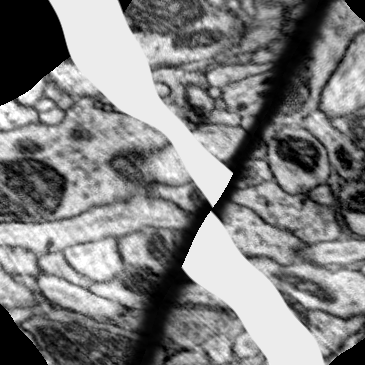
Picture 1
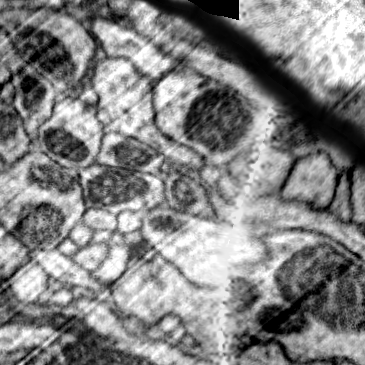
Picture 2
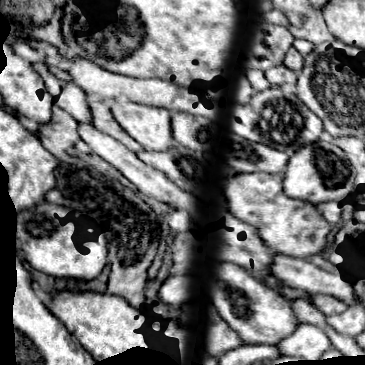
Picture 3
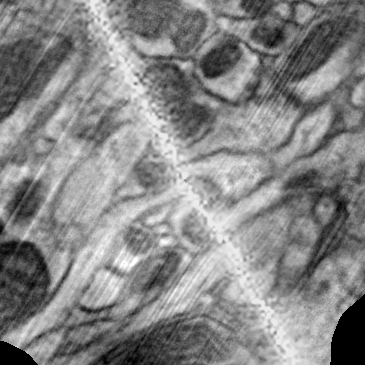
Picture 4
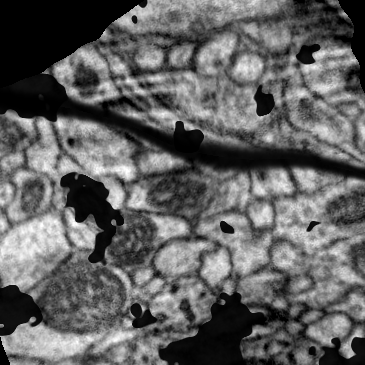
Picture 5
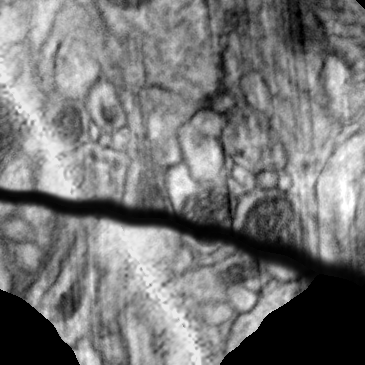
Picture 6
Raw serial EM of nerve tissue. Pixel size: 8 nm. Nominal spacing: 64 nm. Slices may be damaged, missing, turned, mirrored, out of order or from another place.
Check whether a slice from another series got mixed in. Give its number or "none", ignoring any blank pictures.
none

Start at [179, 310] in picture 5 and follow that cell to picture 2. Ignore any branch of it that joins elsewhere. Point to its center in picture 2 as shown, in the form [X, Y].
[91, 254]

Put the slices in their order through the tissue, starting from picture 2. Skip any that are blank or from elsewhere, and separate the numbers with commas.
2, 4, 1, 3, 6, 5

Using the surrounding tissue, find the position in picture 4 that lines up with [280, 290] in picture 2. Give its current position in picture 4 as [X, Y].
[14, 244]

